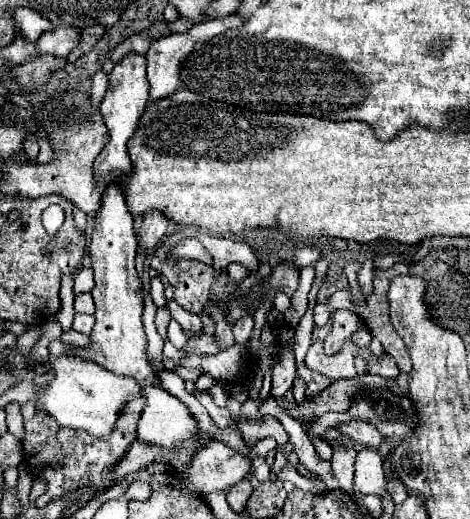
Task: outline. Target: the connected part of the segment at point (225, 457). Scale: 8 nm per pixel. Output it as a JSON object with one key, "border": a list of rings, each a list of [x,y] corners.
{"border":[[[213,440],[195,452],[191,464],[181,472],[181,480],[185,490],[205,498],[209,492],[225,490],[243,480],[249,468],[249,458],[237,454],[223,442]]]}

